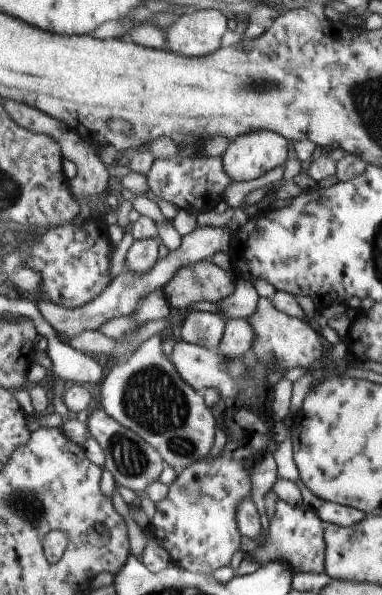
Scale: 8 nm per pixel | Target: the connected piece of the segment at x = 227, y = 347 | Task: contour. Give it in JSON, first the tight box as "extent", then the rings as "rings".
{"extent":[218,318,255,360],"rings":[[[229,318],[224,320],[225,330],[221,342],[218,344],[221,354],[229,360],[233,358],[244,358],[246,354],[251,353],[251,342],[255,338],[255,332],[253,332],[253,326],[249,322],[245,322],[245,319]]]}

